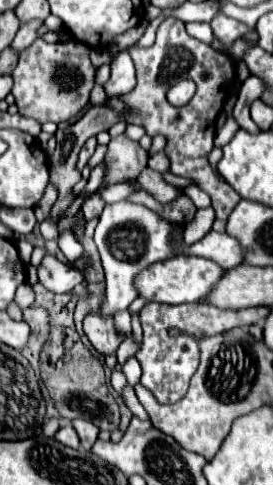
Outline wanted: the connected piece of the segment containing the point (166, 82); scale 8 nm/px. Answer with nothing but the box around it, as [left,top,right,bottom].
[49,18,241,232]

